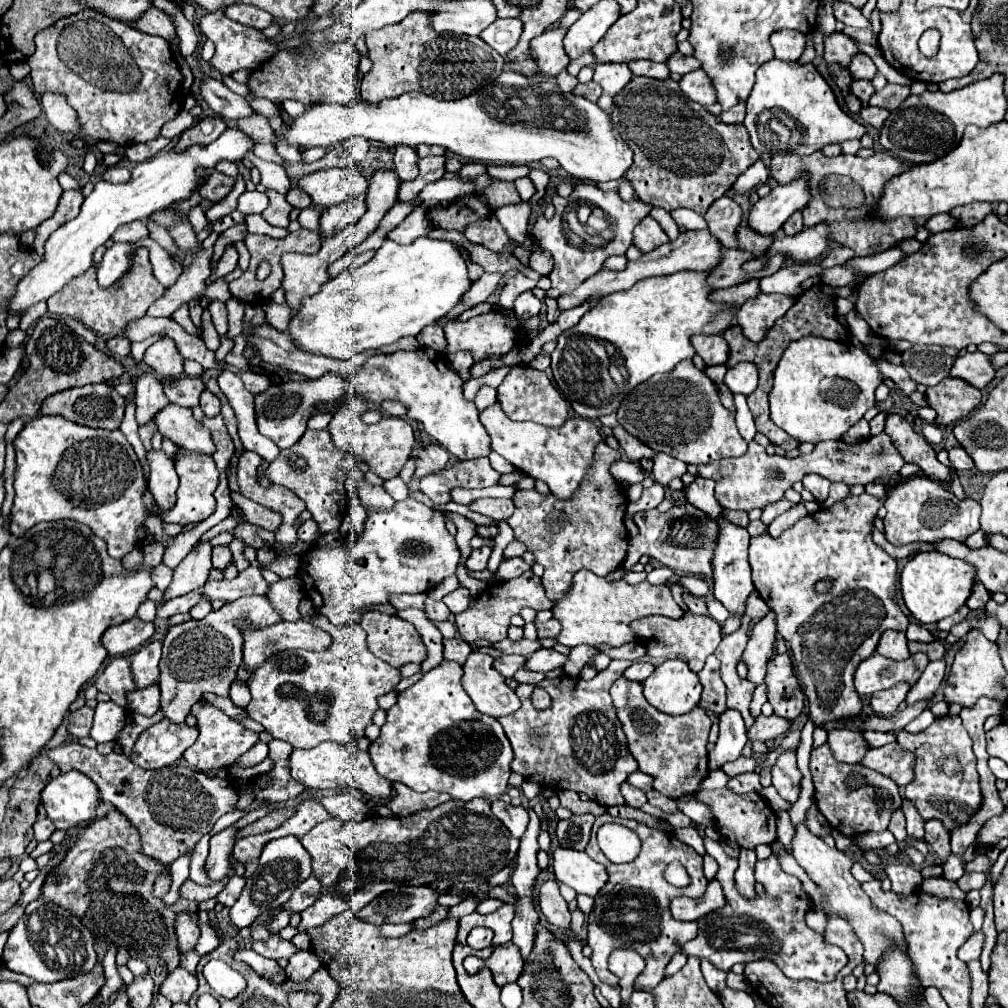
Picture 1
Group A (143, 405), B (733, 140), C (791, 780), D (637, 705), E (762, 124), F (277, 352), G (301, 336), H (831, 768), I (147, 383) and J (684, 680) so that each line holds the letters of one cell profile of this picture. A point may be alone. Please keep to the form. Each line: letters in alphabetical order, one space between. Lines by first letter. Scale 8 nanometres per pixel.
A I
B
C
D
E
F
G
H
J

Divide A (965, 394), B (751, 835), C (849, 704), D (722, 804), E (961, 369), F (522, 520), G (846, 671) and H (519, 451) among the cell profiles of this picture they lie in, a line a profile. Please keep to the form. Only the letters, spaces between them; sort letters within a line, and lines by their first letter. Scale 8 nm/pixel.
A
B D
C G
E
F
H

